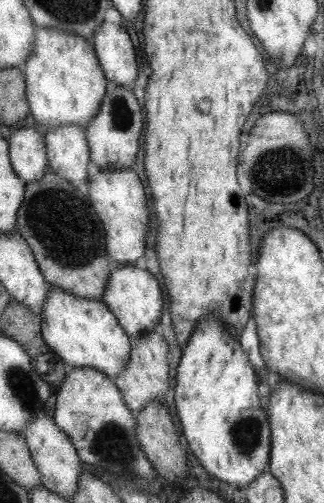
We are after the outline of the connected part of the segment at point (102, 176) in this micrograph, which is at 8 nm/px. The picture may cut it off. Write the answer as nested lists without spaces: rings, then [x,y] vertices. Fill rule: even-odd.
[[[130,168],[122,170],[96,169],[96,173],[91,175],[90,182],[87,182],[87,196],[91,198],[98,216],[106,227],[106,246],[110,256],[114,259],[114,268],[119,266],[132,266],[142,254],[144,254],[144,244],[146,244],[146,234],[148,234],[148,222],[150,222],[150,212],[146,208],[146,194],[144,186],[138,182],[136,173],[130,172]]]

